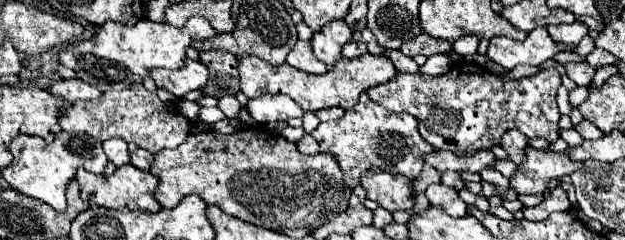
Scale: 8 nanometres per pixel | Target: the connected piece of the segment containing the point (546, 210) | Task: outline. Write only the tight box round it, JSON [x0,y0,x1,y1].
[523,187,569,221]

